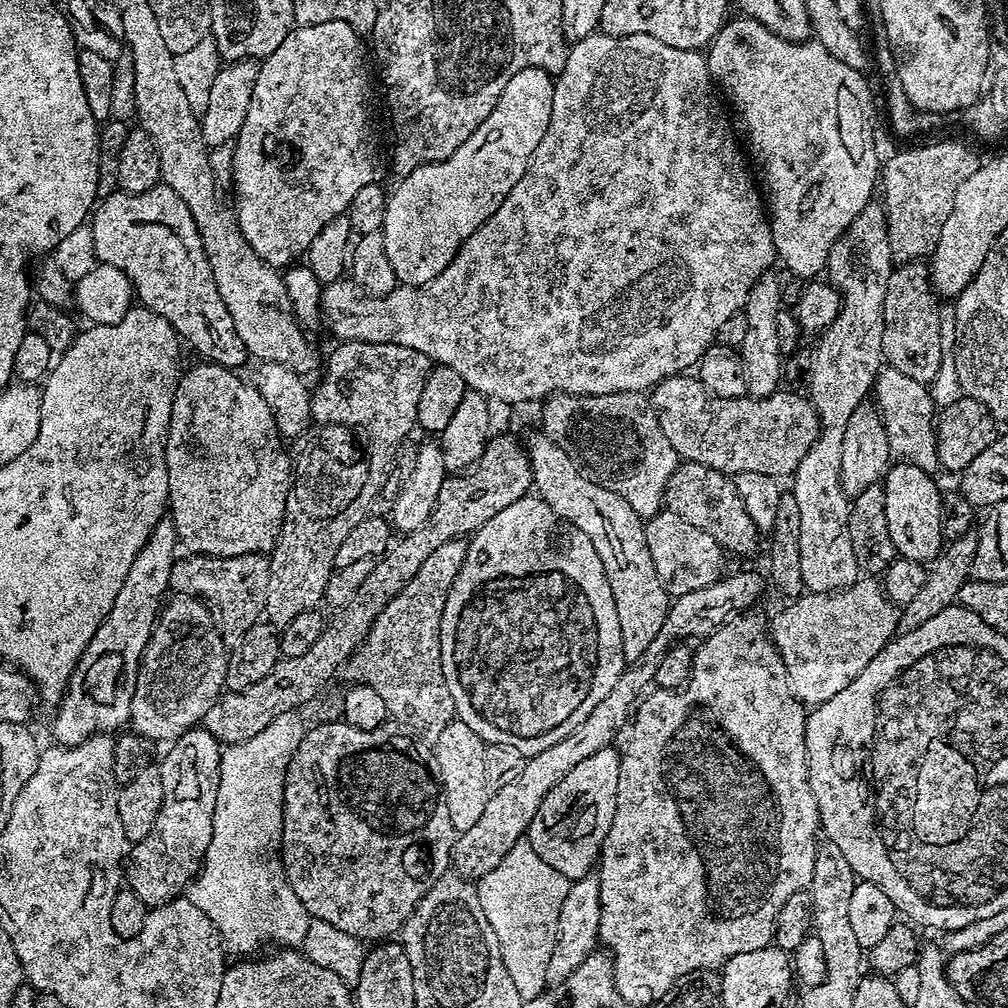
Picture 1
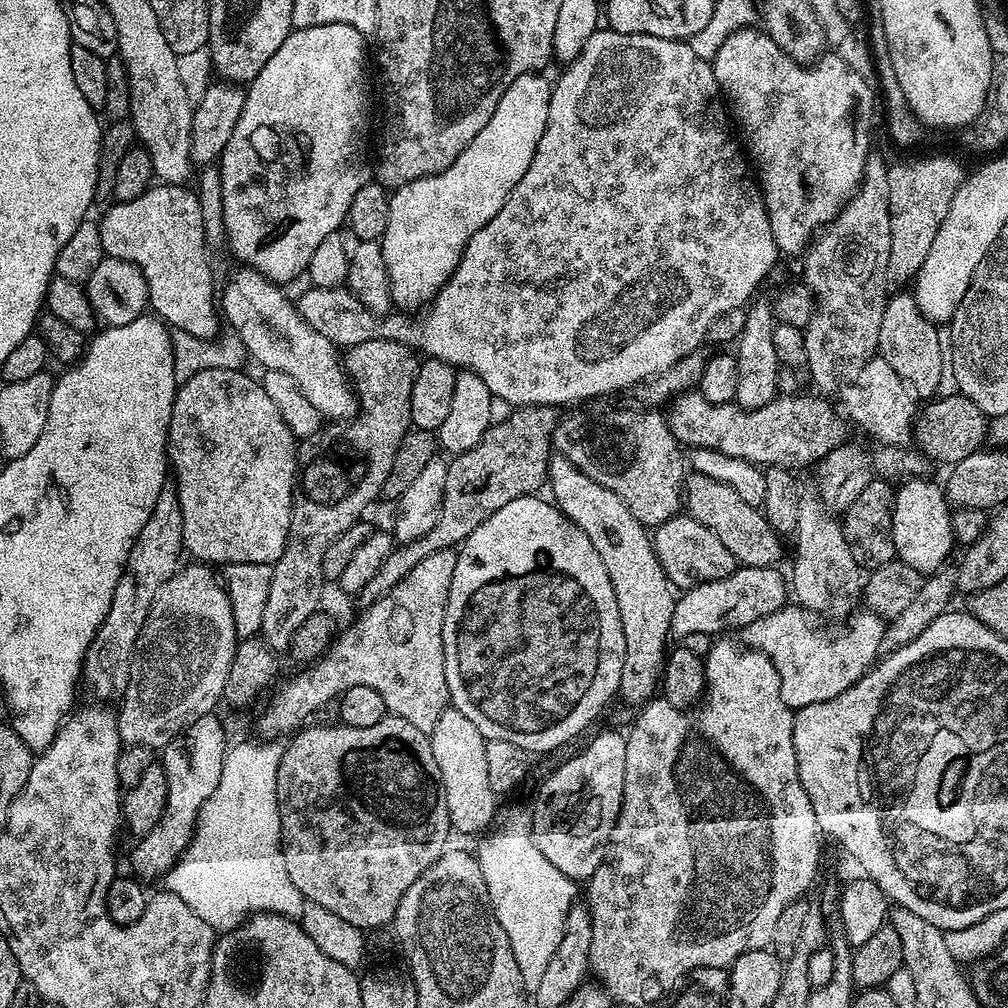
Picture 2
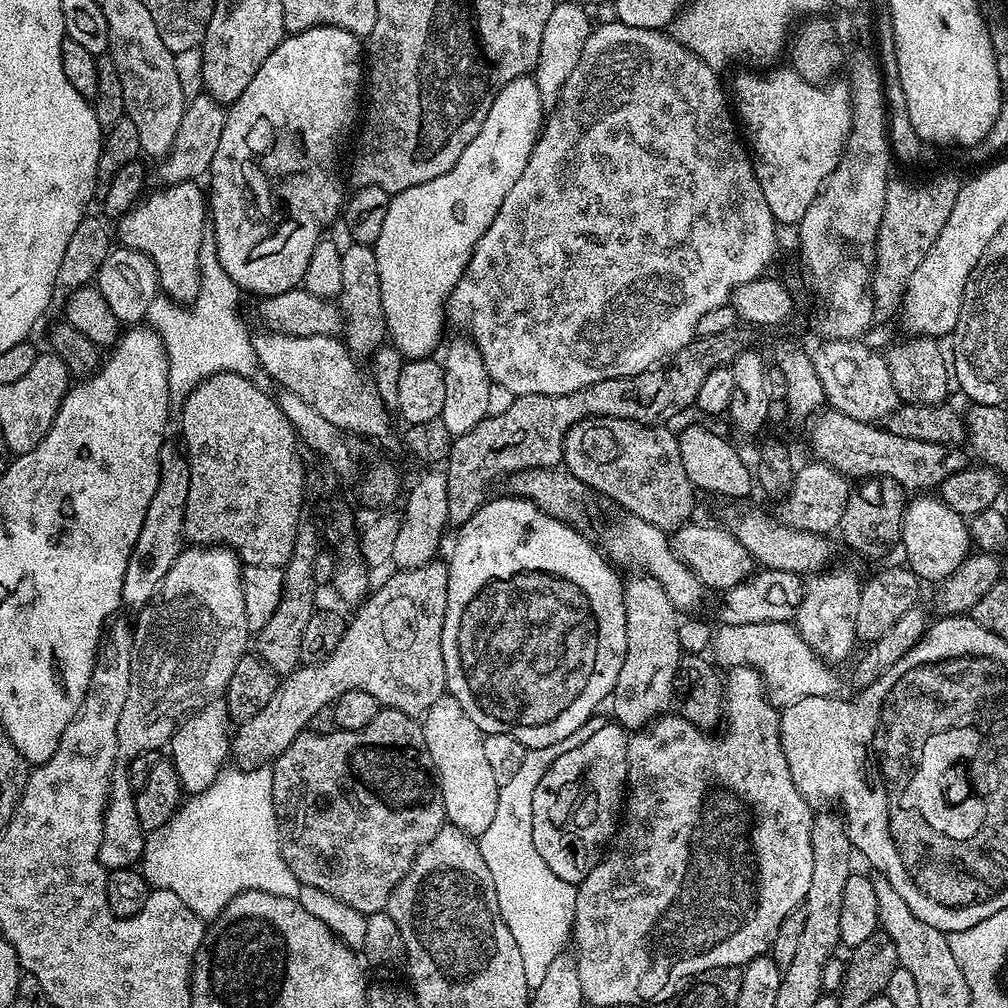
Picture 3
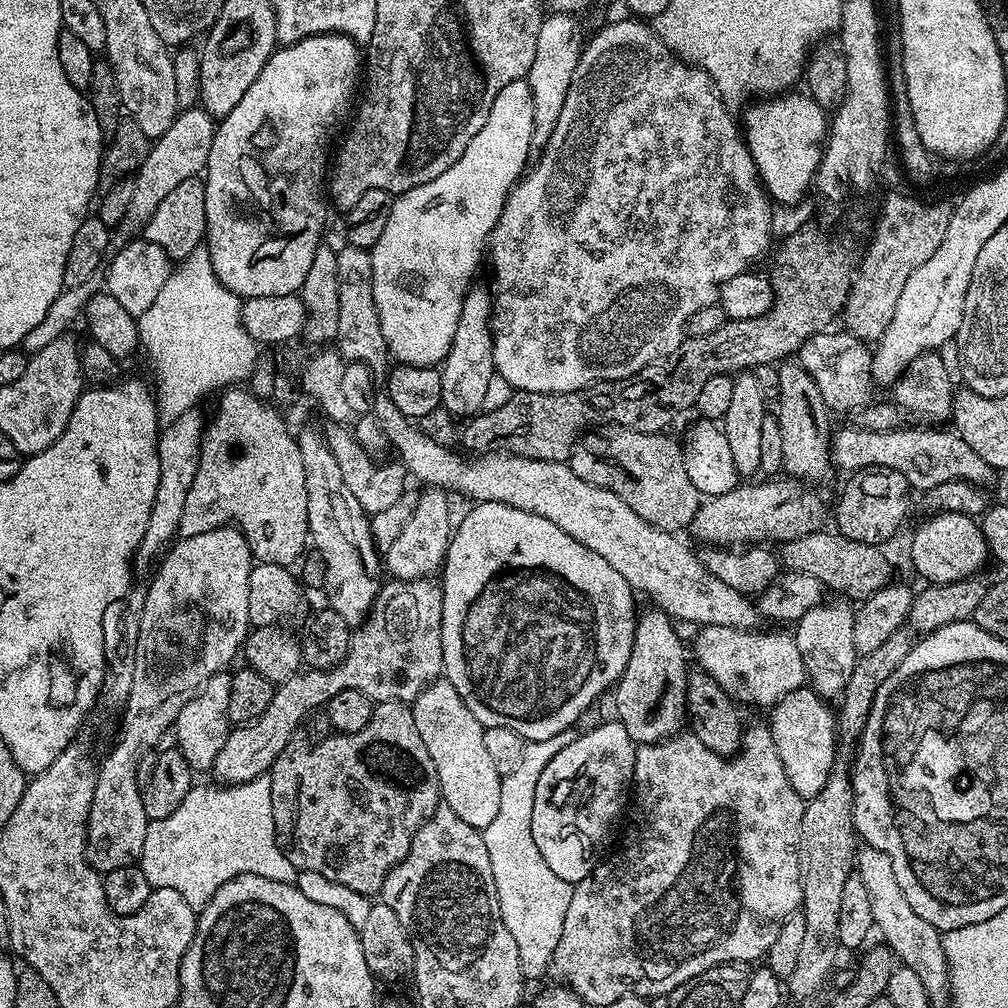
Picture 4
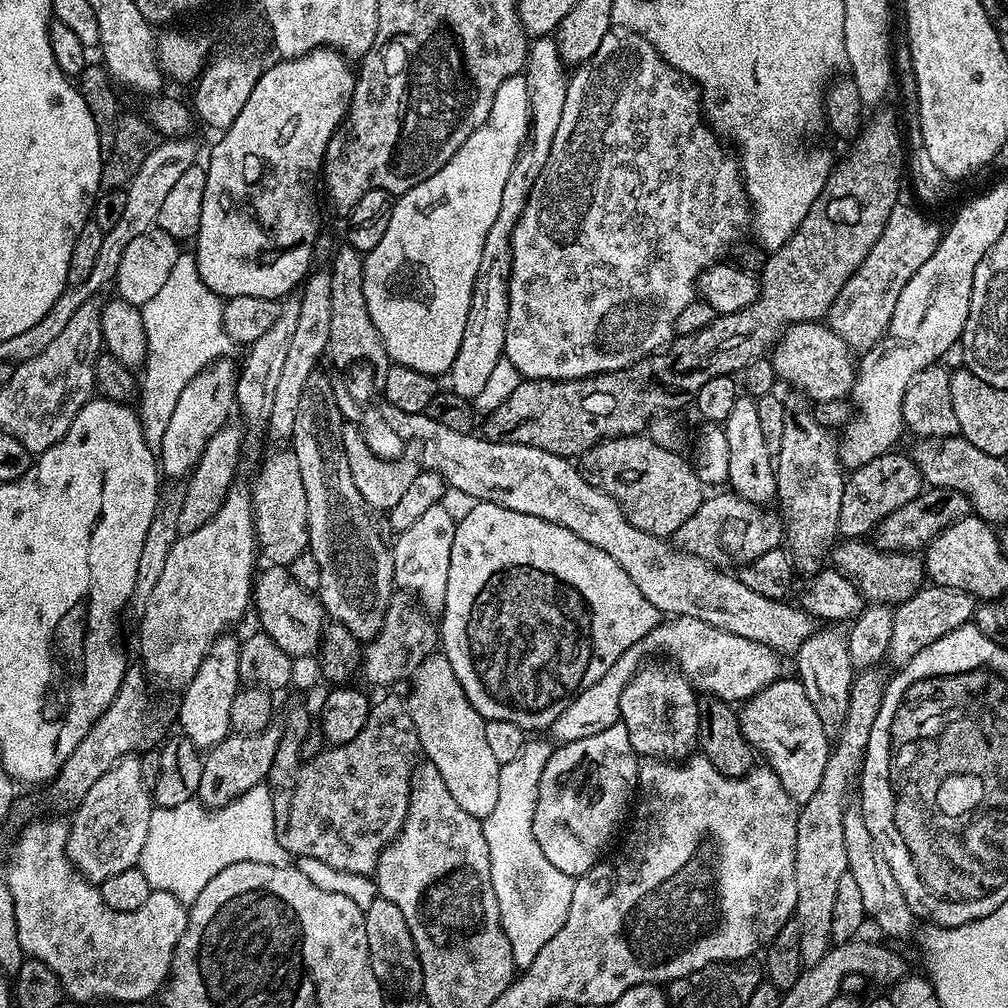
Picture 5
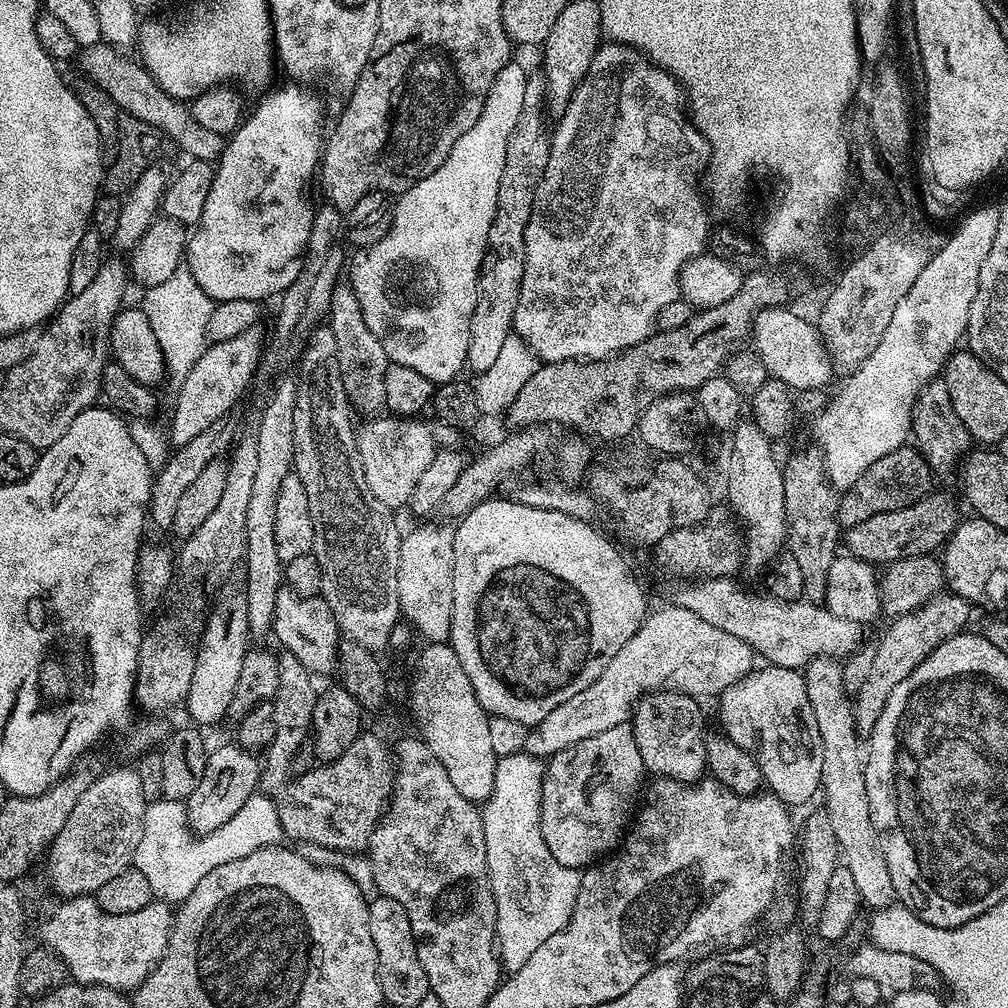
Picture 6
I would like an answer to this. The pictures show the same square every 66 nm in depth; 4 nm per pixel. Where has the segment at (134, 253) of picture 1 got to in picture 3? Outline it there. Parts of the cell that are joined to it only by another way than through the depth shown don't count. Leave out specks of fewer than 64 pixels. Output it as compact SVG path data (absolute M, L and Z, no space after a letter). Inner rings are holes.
M187 180L157 187L157 192L149 191L139 204L118 220L119 243L149 256L160 279L160 292L185 306L191 305L200 289L198 249L210 220L205 189L198 185L196 180Z

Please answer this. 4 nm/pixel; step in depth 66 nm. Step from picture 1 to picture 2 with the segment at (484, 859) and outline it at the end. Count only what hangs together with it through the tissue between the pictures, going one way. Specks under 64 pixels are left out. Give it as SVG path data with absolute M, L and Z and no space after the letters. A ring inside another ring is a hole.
M737 567L726 578L714 579L708 583L694 584L685 589L676 600L674 614L671 615L671 630L673 638L684 638L694 634L725 633L726 628L742 630L756 622L758 618L780 611L787 603L788 582L778 572L777 567Z

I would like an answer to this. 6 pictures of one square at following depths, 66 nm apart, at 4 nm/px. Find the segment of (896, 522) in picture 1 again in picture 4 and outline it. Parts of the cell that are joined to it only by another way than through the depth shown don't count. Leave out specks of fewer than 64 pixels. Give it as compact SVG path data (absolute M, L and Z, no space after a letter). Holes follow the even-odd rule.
M937 512L929 515L916 528L912 536L912 564L918 575L928 584L949 584L967 580L984 563L989 563L990 553L980 525L966 514Z

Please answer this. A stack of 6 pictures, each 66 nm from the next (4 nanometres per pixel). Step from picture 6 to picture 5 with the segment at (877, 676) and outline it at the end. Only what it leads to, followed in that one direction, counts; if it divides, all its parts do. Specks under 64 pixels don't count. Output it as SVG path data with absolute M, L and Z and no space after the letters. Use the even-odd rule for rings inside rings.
M937 584L919 588L906 602L895 605L892 613L894 630L890 630L887 663L892 663L896 670L903 668L910 662L910 658L914 658L914 654L926 650L930 642L938 642L938 638L969 623L975 617L977 607L976 597L966 590L954 590L950 586Z

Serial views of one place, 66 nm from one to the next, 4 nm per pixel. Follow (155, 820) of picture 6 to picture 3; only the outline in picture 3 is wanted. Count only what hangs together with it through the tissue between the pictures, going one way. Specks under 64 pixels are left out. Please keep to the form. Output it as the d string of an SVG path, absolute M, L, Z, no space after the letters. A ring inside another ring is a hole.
M228 766L225 767L223 772L218 774L218 778L214 778L214 782L209 788L189 795L187 799L181 803L180 807L176 809L175 814L173 814L163 826L147 833L144 841L142 871L149 885L151 885L153 889L161 888L167 892L178 894L178 898L182 898L182 902L186 902L186 906L190 906L190 910L194 910L194 914L198 914L201 920L205 922L215 920L216 917L220 915L220 911L222 911L239 892L247 892L250 888L257 888L259 892L269 892L270 894L278 894L279 896L299 897L302 887L301 882L298 878L294 878L290 866L286 866L286 862L280 853L280 831L276 825L276 811L274 810L274 802L272 801L272 789L271 767L261 766L251 770L241 770L236 766Z

